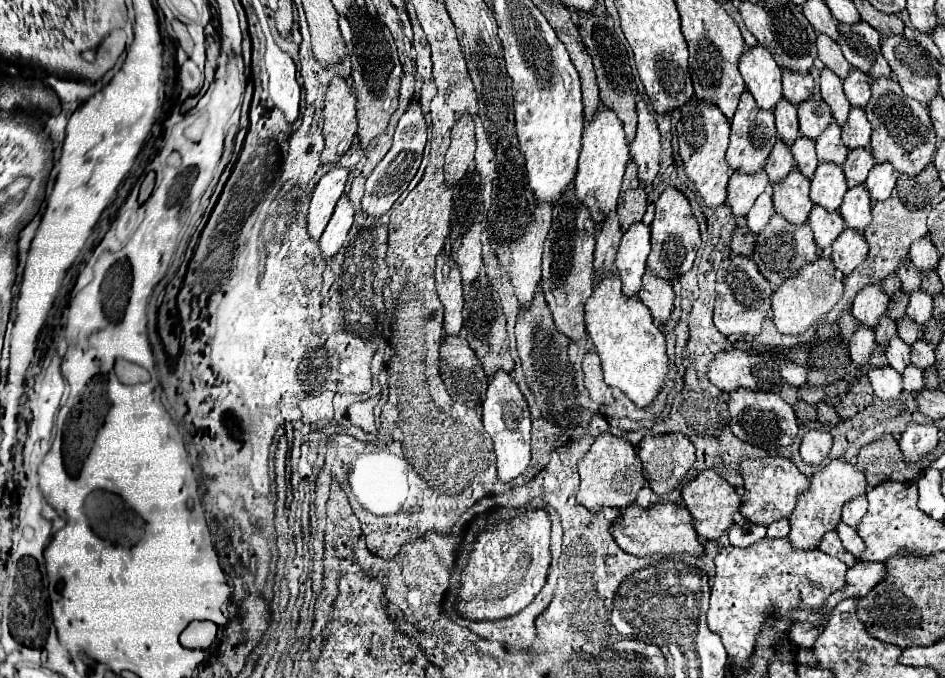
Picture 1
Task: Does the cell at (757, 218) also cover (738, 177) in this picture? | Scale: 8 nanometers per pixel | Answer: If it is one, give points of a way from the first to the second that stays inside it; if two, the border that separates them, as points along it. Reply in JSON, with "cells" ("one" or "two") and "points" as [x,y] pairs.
{"cells":"two","points":[[747,219],[747,214],[751,211],[752,205],[755,205],[757,198],[761,194],[763,194],[763,192],[767,189],[767,186],[770,185]]}

